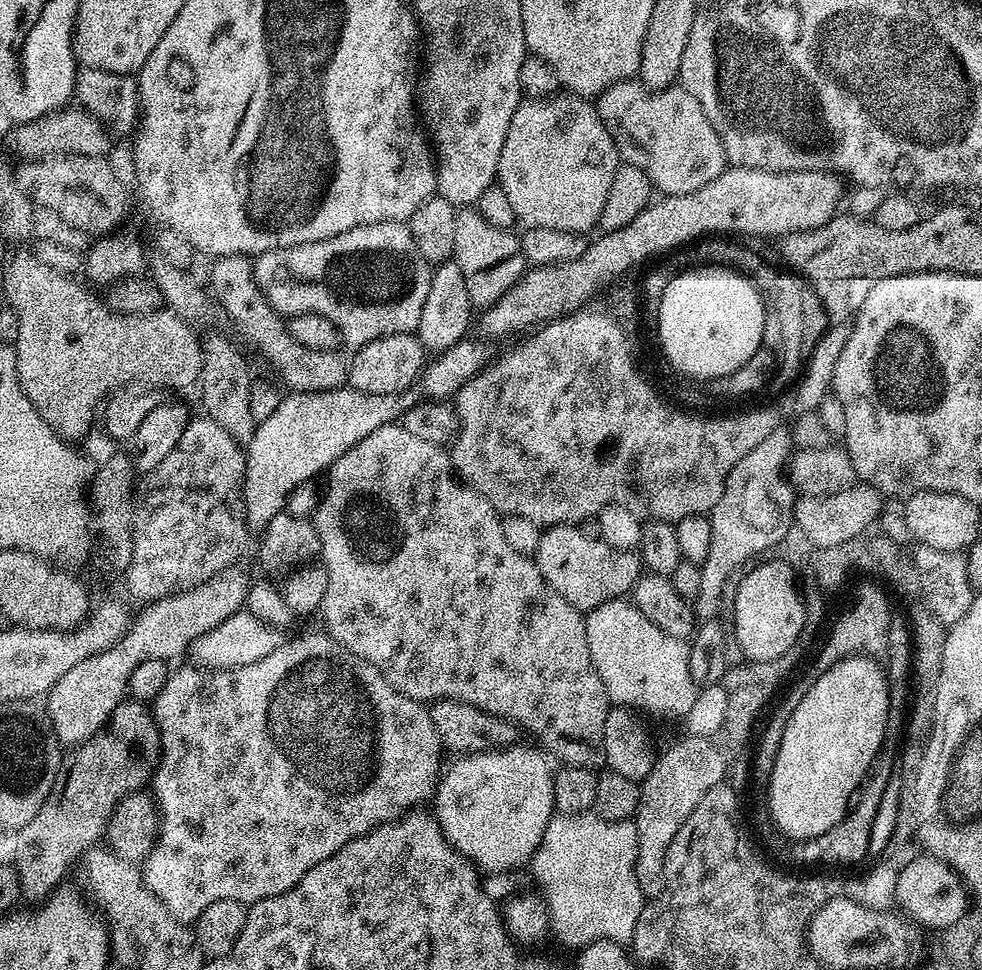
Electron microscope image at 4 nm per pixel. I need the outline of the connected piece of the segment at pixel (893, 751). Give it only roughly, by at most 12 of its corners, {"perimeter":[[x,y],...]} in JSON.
{"perimeter":[[910,625],[888,635],[887,732],[848,813],[826,834],[788,840],[779,863],[856,864],[894,780],[912,667]]}

